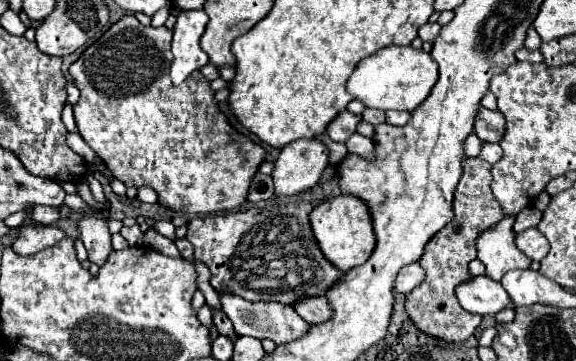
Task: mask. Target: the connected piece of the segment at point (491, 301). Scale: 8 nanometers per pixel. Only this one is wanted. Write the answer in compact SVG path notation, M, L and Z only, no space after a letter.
M488 275L470 277L456 287L458 303L476 315L496 315L504 307L514 307L500 281L492 281Z

